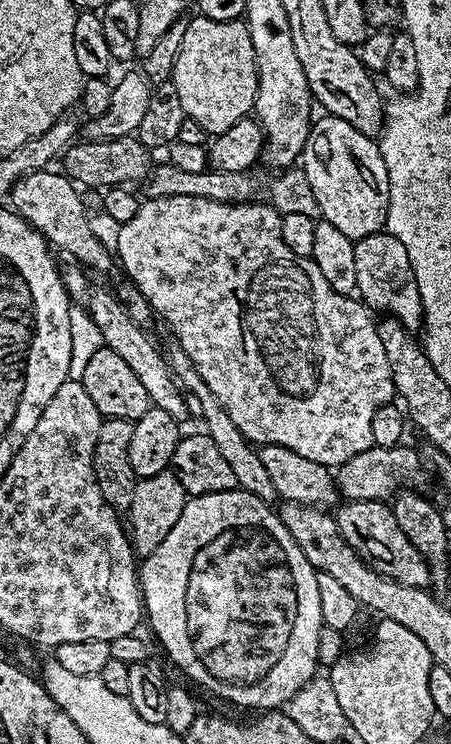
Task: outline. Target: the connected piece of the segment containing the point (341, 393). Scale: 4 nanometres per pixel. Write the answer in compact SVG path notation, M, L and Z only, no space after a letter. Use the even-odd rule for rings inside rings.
M171 196L170 198L145 199L138 214L130 222L115 229L117 242L114 247L118 264L124 267L127 279L143 294L157 317L161 316L172 327L175 343L189 355L192 366L197 368L203 382L214 392L238 430L253 445L273 444L286 446L310 462L329 466L339 466L354 458L362 450L373 447L372 427L374 414L382 406L397 399L394 378L390 374L390 362L386 362L386 350L382 347L382 338L378 338L376 320L369 309L359 299L343 296L330 290L330 282L322 278L322 270L307 256L294 254L286 242L282 242L280 213L267 202L237 204L222 200L212 200L209 196Z

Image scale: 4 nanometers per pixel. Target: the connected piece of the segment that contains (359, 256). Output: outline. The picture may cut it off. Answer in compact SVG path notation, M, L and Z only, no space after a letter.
M385 230L355 241L354 263L358 270L356 292L373 313L394 316L409 330L421 327L424 307L418 294L418 282L414 278L414 266L410 266L410 254L406 254L406 246L402 246L398 238Z

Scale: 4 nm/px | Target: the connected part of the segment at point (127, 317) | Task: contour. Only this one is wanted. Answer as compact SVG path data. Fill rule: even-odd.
M65 267L62 272L64 289L68 292L69 301L73 305L88 309L94 326L98 326L104 339L103 347L114 350L114 354L118 354L118 358L126 358L126 366L130 366L130 370L134 370L138 382L142 382L142 386L146 386L146 394L151 407L166 410L166 414L170 414L170 418L184 422L188 416L188 408L184 405L186 396L177 387L176 380L168 368L165 353L160 348L156 349L155 342L144 333L145 329L138 322L134 322L134 318L113 289L111 292L110 289L103 288L100 284L92 285L91 278L87 276L89 273L83 267L75 267L68 269Z

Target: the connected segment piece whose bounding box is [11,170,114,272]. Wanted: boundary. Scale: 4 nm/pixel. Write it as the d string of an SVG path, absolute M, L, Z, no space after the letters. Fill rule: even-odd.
M45 170L35 172L20 180L12 187L11 199L24 204L22 215L29 224L39 225L40 233L44 235L49 245L61 248L64 252L69 252L72 256L77 256L81 265L89 269L97 268L104 272L111 264L114 264L114 256L107 247L104 246L92 229L90 216L84 213L84 204L80 201L77 185L66 182L63 175L55 171ZM89 264L89 265L88 265ZM92 267L92 268L91 268Z

